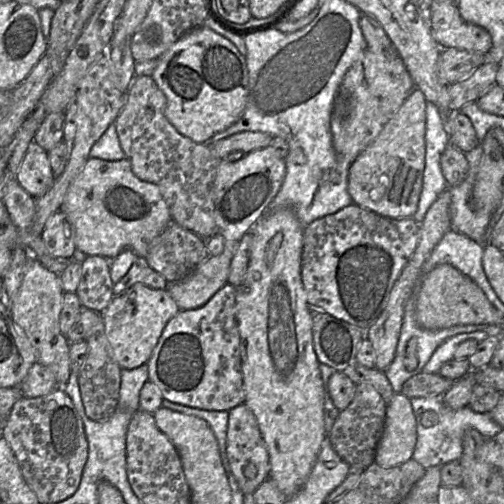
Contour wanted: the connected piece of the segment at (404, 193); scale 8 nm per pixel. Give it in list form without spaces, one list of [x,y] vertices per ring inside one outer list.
[[[414,88],[374,141],[350,165],[348,193],[357,206],[388,218],[410,218],[417,210],[425,167],[426,99]]]

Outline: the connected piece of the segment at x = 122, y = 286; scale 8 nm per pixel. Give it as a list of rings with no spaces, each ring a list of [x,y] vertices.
[[[137,257],[129,271],[115,284],[113,284],[113,294],[119,295],[137,283],[142,283],[153,289],[167,289],[169,283],[166,279],[152,269],[147,260]]]

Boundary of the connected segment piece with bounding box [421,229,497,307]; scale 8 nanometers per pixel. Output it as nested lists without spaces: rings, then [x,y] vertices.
[[[450,229],[432,250],[424,262],[421,272],[428,273],[437,265],[450,263],[474,281],[495,307],[497,301],[488,287],[490,285],[482,266],[485,244],[478,244],[455,229]]]

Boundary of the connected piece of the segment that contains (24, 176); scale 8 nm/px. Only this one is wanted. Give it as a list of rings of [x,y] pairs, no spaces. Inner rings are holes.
[[[31,144],[16,175],[16,181],[32,197],[43,196],[52,186],[53,174],[47,152]]]

